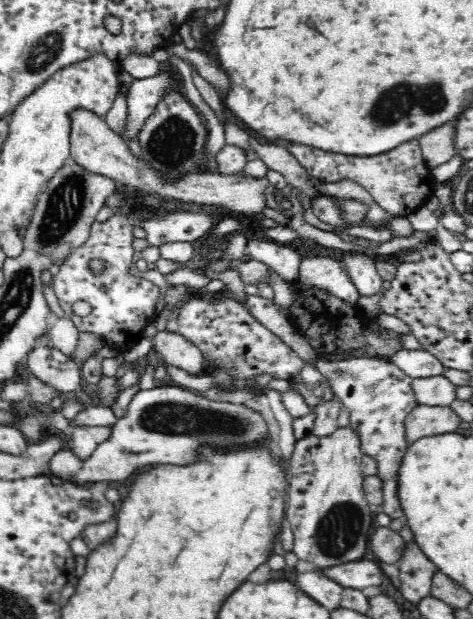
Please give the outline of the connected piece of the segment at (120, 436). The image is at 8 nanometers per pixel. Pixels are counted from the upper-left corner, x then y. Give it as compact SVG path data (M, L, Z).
M154 386L151 389L138 389L127 405L122 419L112 427L112 433L106 441L98 445L91 459L80 462L70 449L62 450L52 457L49 468L54 475L65 480L69 475L75 475L79 484L84 481L109 482L120 481L137 473L138 469L145 469L148 465L164 465L176 463L190 463L196 459L196 447L202 442L210 442L217 447L236 447L236 445L254 445L270 437L268 424L260 412L248 408L244 404L232 404L224 401L212 401L199 396L199 393L184 387Z

